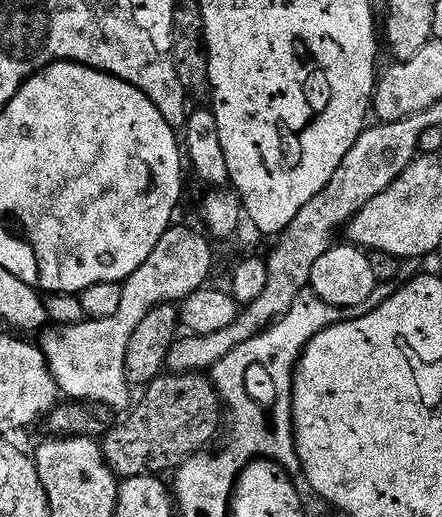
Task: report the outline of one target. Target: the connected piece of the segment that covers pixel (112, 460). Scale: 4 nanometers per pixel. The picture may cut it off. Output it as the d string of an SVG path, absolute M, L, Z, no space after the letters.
M204 372L156 377L144 393L145 398L132 406L130 417L122 425L114 424L99 441L107 467L119 479L176 471L188 457L208 446L205 444L216 435L221 417L223 421L223 402Z

